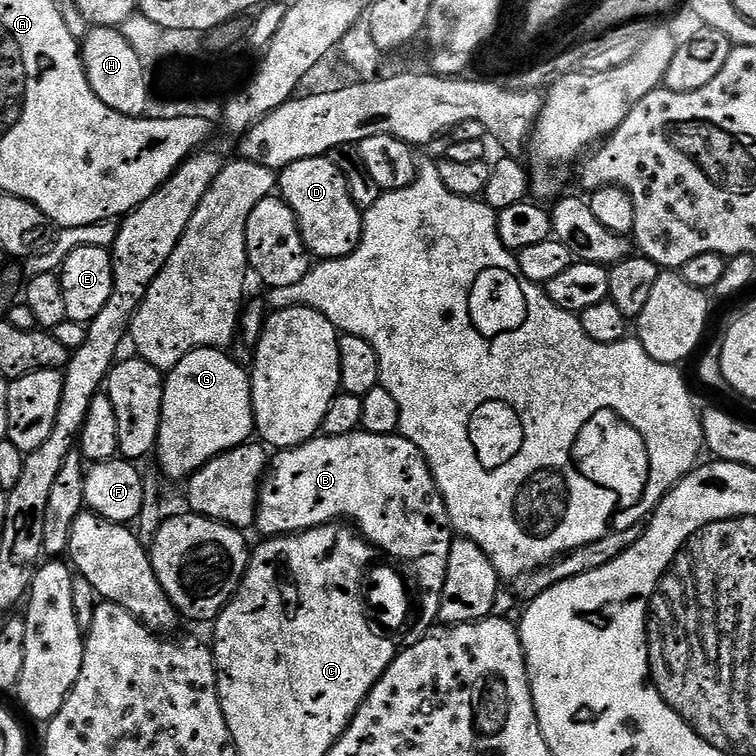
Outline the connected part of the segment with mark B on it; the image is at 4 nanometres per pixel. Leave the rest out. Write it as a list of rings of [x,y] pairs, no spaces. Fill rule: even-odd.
[[[366,431],[351,432],[342,438],[330,438],[323,434],[317,435],[314,440],[307,440],[304,444],[299,444],[296,448],[286,448],[277,451],[271,457],[270,463],[265,471],[263,481],[260,485],[260,497],[256,502],[256,522],[254,525],[255,531],[260,531],[259,534],[264,538],[273,536],[283,536],[294,532],[303,532],[309,524],[320,523],[326,520],[329,516],[340,515],[356,516],[360,520],[360,524],[364,525],[364,531],[371,536],[376,543],[384,544],[389,551],[396,552],[399,556],[408,556],[408,559],[416,561],[416,566],[420,572],[420,579],[423,581],[424,587],[428,588],[427,596],[425,596],[425,620],[433,625],[437,623],[440,614],[440,595],[442,594],[442,586],[446,582],[446,562],[450,562],[450,546],[454,539],[454,529],[452,519],[448,517],[446,510],[446,502],[442,498],[442,494],[436,489],[436,479],[433,478],[431,470],[428,468],[426,458],[418,450],[418,446],[414,446],[414,442],[410,442],[399,434],[395,436],[383,436],[382,434],[370,434]]]

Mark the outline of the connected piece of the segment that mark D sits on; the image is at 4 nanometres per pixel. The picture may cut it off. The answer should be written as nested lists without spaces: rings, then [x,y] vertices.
[[[327,156],[302,158],[286,166],[278,176],[278,192],[294,210],[304,245],[313,257],[341,260],[360,245],[360,231],[364,229],[361,209],[350,198],[350,190],[346,190],[346,178],[338,174]]]

